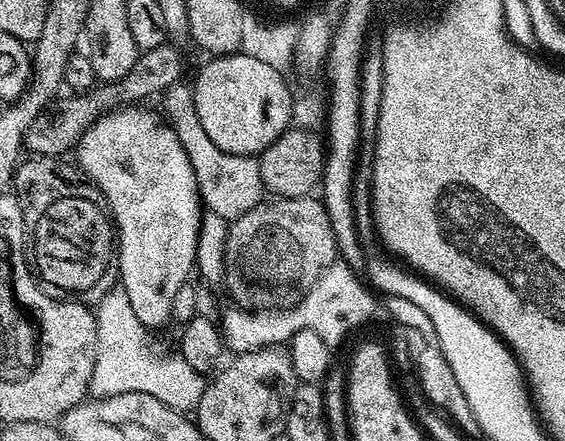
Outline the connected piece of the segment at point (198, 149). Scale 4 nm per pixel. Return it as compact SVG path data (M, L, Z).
M181 80L166 88L162 101L167 121L174 128L182 148L186 148L190 168L194 168L194 176L200 189L200 201L207 211L229 220L250 212L250 208L257 206L266 194L259 161L250 154L222 152L222 148L218 148L218 144L214 144L210 136L206 136L202 129L202 120L198 120L198 112L194 108L192 87L187 81Z

